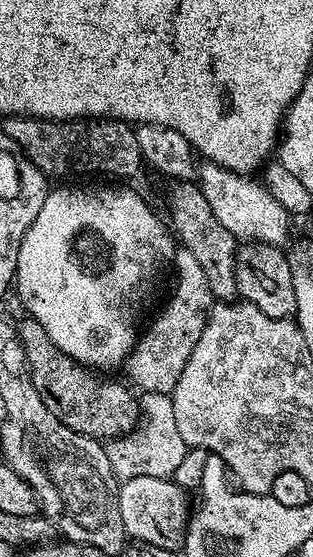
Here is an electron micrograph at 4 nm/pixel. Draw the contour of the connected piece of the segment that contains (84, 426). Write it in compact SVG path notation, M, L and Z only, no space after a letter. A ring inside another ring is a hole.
M23 316L22 322L17 322L16 330L26 356L26 366L30 369L30 378L44 399L44 407L60 419L72 431L80 435L88 435L95 441L103 443L113 441L123 433L130 433L138 426L140 420L140 401L137 396L129 393L131 390L118 381L109 381L109 376L99 375L95 370L88 369L72 360L52 339L48 339L48 331L40 327L33 317Z

